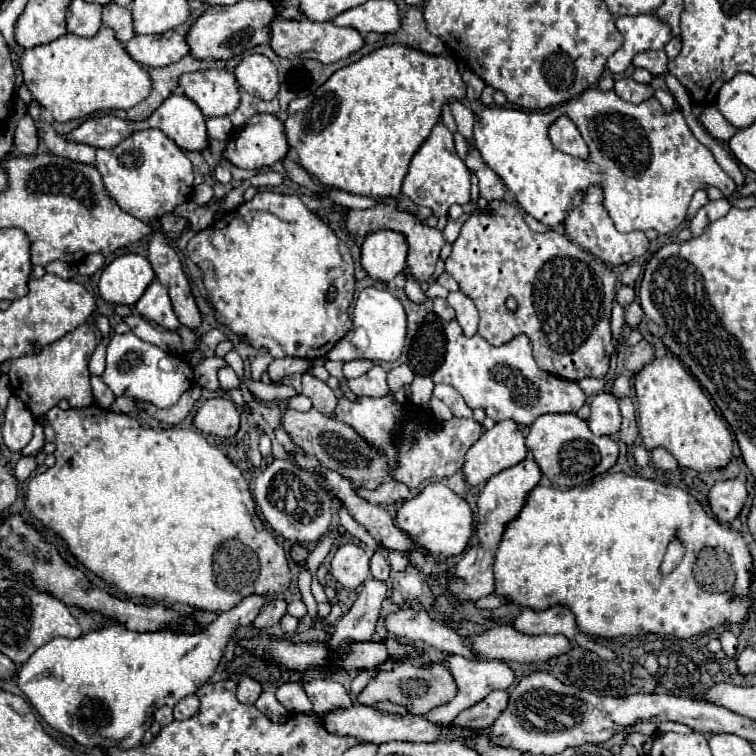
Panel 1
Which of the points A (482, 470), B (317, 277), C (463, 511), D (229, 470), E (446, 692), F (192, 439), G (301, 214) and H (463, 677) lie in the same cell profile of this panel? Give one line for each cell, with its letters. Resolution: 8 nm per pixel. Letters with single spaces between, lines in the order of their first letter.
A
B G
C
D F
E
H

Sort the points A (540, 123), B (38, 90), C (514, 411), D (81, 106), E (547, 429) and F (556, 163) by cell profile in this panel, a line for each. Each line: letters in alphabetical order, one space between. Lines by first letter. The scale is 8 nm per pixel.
A F
B D
C
E

